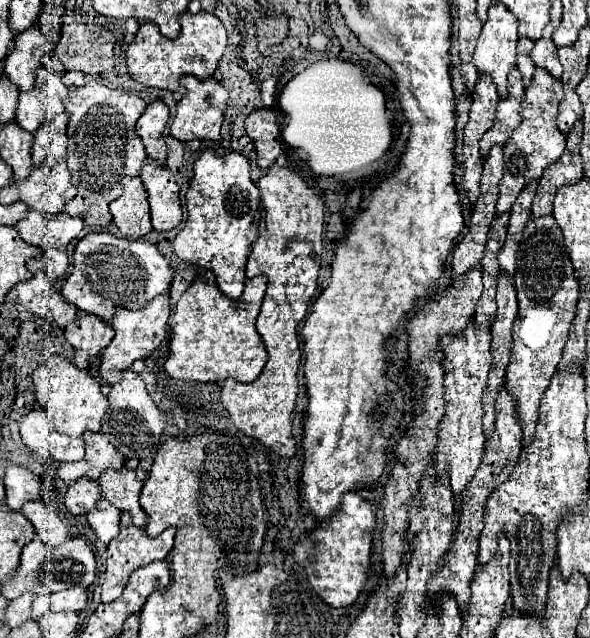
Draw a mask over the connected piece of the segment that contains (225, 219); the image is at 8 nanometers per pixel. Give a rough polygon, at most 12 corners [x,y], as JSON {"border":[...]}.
{"border":[[244,154],[194,164],[174,254],[240,298],[262,218]]}

